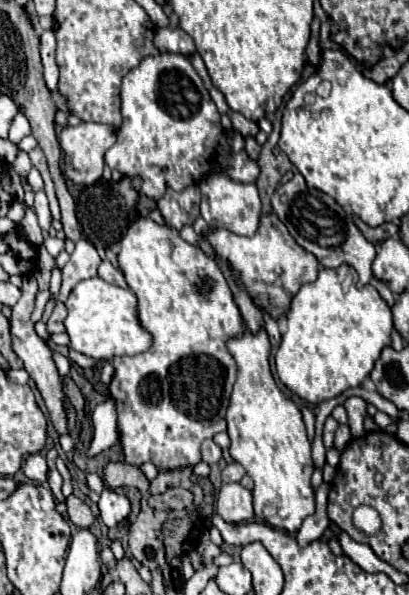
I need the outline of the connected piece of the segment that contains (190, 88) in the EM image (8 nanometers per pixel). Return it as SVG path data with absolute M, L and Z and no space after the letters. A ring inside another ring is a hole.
M160 53L156 57L146 57L138 67L134 67L122 81L122 117L124 123L118 129L116 143L106 151L106 165L120 171L122 175L138 181L138 191L150 199L160 199L166 185L174 191L202 181L206 175L220 171L238 183L256 183L260 175L258 161L250 159L246 149L230 153L226 133L220 123L220 113L210 99L200 75L184 55Z

